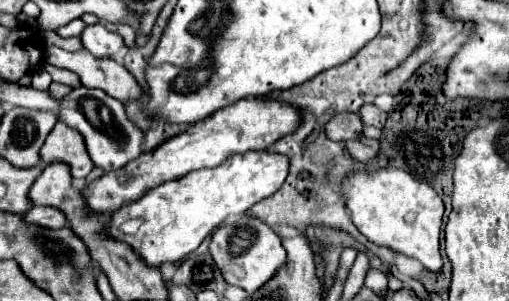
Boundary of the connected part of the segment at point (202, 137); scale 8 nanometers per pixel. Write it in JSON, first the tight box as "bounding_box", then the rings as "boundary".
{"bounding_box":[84,97,302,213],"boundary":[[[248,97],[244,101],[238,101],[236,105],[228,105],[228,109],[220,109],[212,117],[206,117],[204,121],[190,125],[186,131],[168,139],[160,147],[142,153],[126,167],[104,173],[98,181],[90,183],[84,189],[86,203],[92,211],[112,213],[124,203],[140,199],[146,191],[150,191],[152,187],[164,181],[184,177],[186,173],[202,167],[216,167],[234,153],[268,149],[272,141],[278,141],[280,137],[292,133],[292,129],[300,125],[300,117],[302,117],[302,109],[296,109],[296,105],[284,105],[284,101],[276,101],[276,99]]]}

